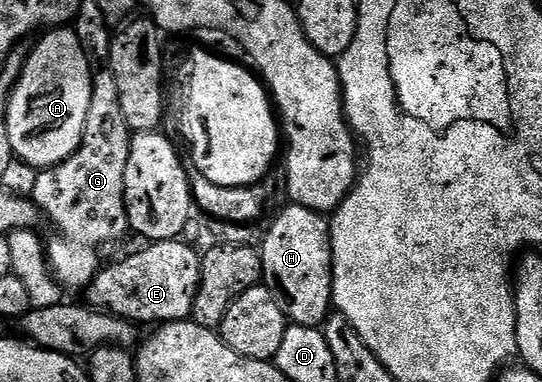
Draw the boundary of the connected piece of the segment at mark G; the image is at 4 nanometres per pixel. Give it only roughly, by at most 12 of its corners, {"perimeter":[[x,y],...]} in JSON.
{"perimeter":[[109,67],[94,72],[78,149],[32,193],[58,231],[63,289],[85,289],[128,236],[131,135]]}

